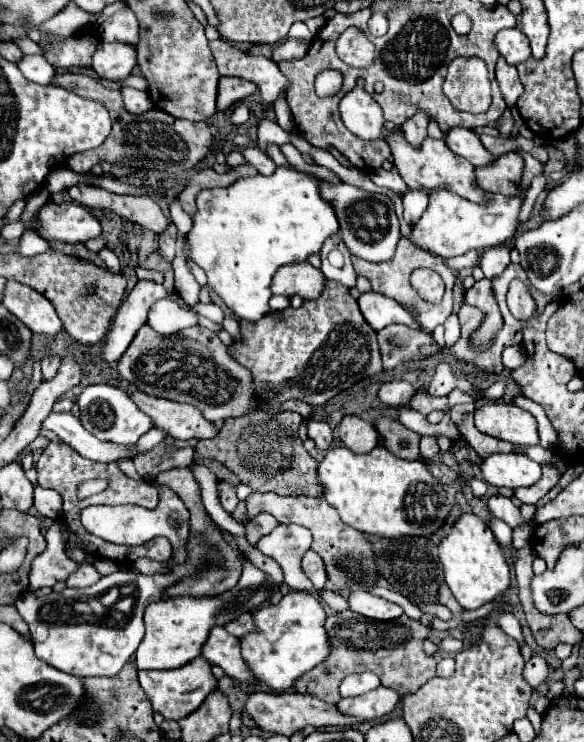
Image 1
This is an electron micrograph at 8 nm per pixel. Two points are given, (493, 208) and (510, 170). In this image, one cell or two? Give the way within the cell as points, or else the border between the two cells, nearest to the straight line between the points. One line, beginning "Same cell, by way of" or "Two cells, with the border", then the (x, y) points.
Two cells, with the border (483, 192), (502, 193), (502, 195), (509, 196), (516, 193), (515, 182), (519, 182), (524, 166), (522, 157), (516, 152)

